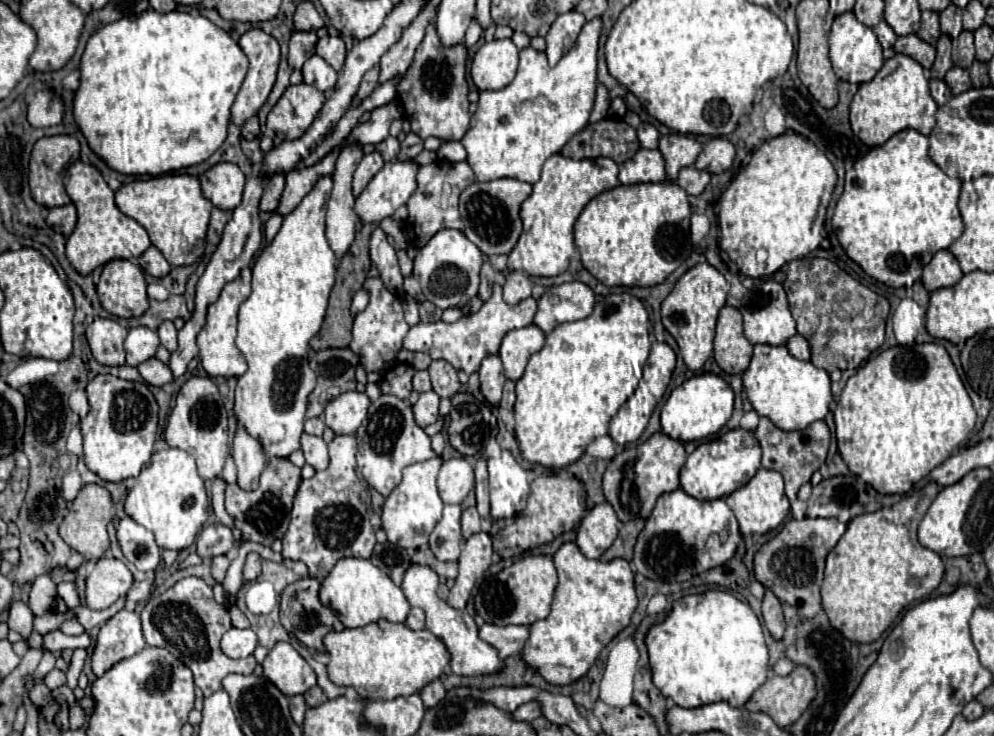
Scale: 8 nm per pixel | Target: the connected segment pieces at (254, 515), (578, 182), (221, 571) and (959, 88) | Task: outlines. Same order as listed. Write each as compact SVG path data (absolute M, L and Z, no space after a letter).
M272 459L266 465L260 477L260 487L256 491L242 491L238 485L226 487L226 511L234 517L236 527L244 535L244 541L254 541L270 547L276 539L284 537L290 525L290 507L300 481L302 475L296 465L292 465L288 459Z
M552 155L544 163L542 177L534 185L532 195L522 203L520 217L524 221L524 231L520 235L520 241L508 255L508 269L524 271L532 277L554 277L564 273L576 249L574 223L580 211L590 199L618 185L618 165L608 157L574 161L562 155Z
M220 555L220 557L214 557L212 559L212 577L222 583L224 581L224 575L226 575L226 569L230 565L230 559L226 555Z
M952 67L952 69L946 73L944 81L948 83L948 87L952 89L954 95L960 95L960 93L964 93L964 91L968 91L968 89L972 87L968 69L962 69L962 67Z

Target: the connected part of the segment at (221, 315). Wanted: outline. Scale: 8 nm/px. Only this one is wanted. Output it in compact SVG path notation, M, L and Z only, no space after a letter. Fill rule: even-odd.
M242 269L240 277L226 283L226 287L222 289L222 295L218 297L218 301L208 307L208 321L206 321L204 329L200 331L200 335L198 335L198 347L200 347L198 357L200 357L200 363L202 363L204 371L210 377L240 377L240 375L246 373L246 361L242 359L242 353L238 351L234 339L236 339L238 307L250 295L250 279L252 279L252 271Z

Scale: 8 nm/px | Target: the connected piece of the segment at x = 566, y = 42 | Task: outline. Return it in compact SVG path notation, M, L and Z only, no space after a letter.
M578 11L562 13L552 23L552 27L546 35L546 55L548 55L550 65L556 65L570 51L570 47L576 43L576 37L578 37L580 29L584 27L584 23L586 23L586 19Z

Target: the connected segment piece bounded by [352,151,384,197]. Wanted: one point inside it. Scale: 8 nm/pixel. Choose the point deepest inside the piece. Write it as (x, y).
(370, 165)

